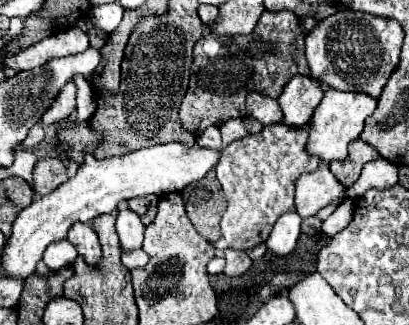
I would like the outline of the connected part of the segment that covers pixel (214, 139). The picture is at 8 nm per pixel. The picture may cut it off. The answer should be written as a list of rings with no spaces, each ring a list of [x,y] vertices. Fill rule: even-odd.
[[[210,127],[204,133],[198,135],[196,143],[200,147],[208,147],[208,149],[222,149],[222,139],[220,139],[220,129],[218,127]]]

